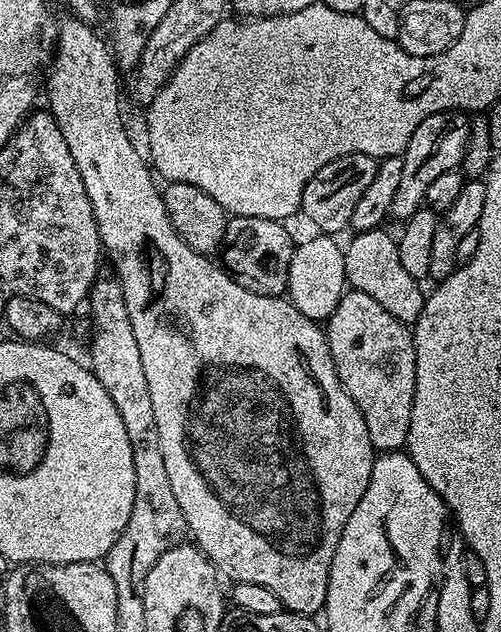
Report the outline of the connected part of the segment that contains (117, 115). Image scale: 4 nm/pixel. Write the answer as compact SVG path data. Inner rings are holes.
M76 17L68 18L69 19L63 20L62 23L60 20L59 47L61 43L61 51L54 50L52 52L51 66L47 71L47 83L49 79L49 104L47 104L47 110L49 114L55 117L59 129L63 133L63 141L67 141L67 149L71 153L71 157L75 157L75 169L79 169L79 177L83 177L83 189L87 189L87 197L91 201L91 209L95 213L95 221L97 222L97 228L99 229L101 246L104 254L107 256L108 262L109 259L113 262L114 272L112 271L112 274L115 276L117 282L121 284L121 288L123 289L123 301L127 301L127 313L129 314L129 320L131 321L131 329L135 333L136 343L139 344L139 361L143 361L143 377L147 377L147 390L151 392L151 406L155 409L155 425L159 429L159 449L163 449L163 462L167 464L167 477L171 480L171 493L175 493L175 501L179 501L179 509L183 509L183 517L185 518L185 526L188 534L191 536L192 542L200 547L201 552L212 561L213 566L217 568L218 572L220 572L226 580L229 578L229 581L232 581L233 583L263 585L263 589L271 589L271 593L275 593L275 597L279 597L282 608L284 608L286 612L295 615L316 616L325 606L327 581L329 580L329 574L331 573L331 561L335 557L335 545L339 545L339 537L343 537L343 525L347 525L347 517L351 517L351 513L355 513L355 505L359 505L359 501L363 497L363 493L371 481L371 469L373 468L373 460L375 458L375 448L371 445L371 437L367 433L367 424L363 421L363 413L359 413L355 401L351 401L351 397L343 389L343 385L339 381L339 373L335 373L335 361L331 357L331 349L329 348L328 341L325 339L325 332L316 322L314 322L314 320L303 317L303 313L299 313L299 309L295 309L288 298L278 297L276 295L260 295L259 293L251 293L251 289L243 289L243 285L236 283L236 281L226 273L224 267L214 262L210 256L201 255L195 249L191 249L191 245L187 245L187 241L183 241L183 237L179 237L179 233L175 233L175 225L171 225L171 217L167 217L167 209L163 205L163 197L161 196L162 188L159 186L158 180L155 178L150 164L143 158L142 152L141 155L137 152L137 147L133 144L133 139L129 136L129 131L125 128L124 121L121 120L121 83L117 80L119 68L116 61L113 59L110 44L106 42L106 40L104 43L104 41L93 32L94 28L90 26L90 24L83 22L82 19Z

